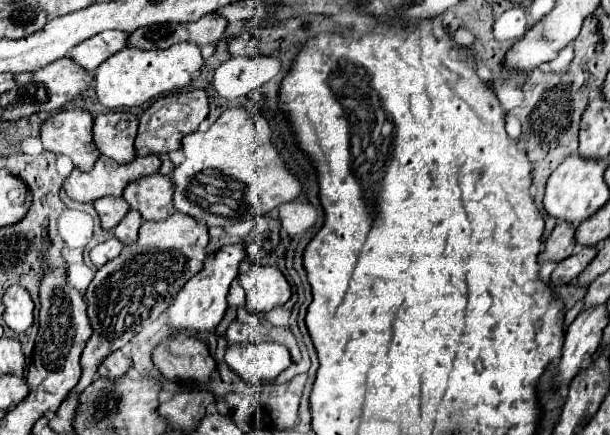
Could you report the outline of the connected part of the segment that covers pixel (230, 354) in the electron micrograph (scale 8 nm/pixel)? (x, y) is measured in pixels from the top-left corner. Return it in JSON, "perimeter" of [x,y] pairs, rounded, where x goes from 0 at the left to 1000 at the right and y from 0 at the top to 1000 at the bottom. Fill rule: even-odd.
{"perimeter":[[[389,789],[369,807],[369,834],[408,880],[448,876],[477,839],[467,793],[457,789]]]}

